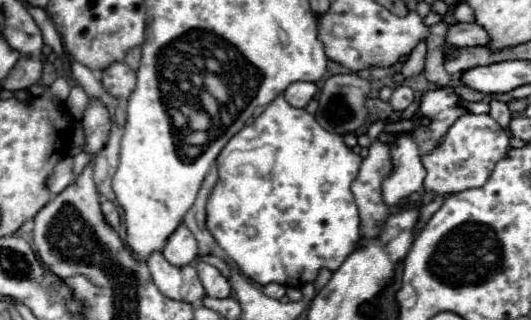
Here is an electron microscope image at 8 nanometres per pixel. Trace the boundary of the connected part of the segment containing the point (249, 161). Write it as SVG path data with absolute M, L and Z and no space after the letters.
M278 95L272 103L266 105L266 109L254 119L254 123L246 125L242 131L238 131L228 145L220 151L218 159L216 159L216 167L218 167L218 183L212 189L208 203L206 203L206 211L208 211L208 221L206 227L208 231L214 235L216 243L226 251L226 255L240 267L240 271L250 277L252 281L256 281L258 285L268 285L268 283L280 283L286 287L304 287L306 283L314 283L314 279L318 277L320 269L330 269L336 271L344 259L354 251L358 239L360 239L360 215L358 215L358 207L354 203L350 185L358 175L362 157L358 153L354 153L344 141L342 135L338 133L328 133L326 129L318 127L318 121L314 119L314 115L306 113L304 109L292 107L288 105L288 101L284 99L284 95Z

